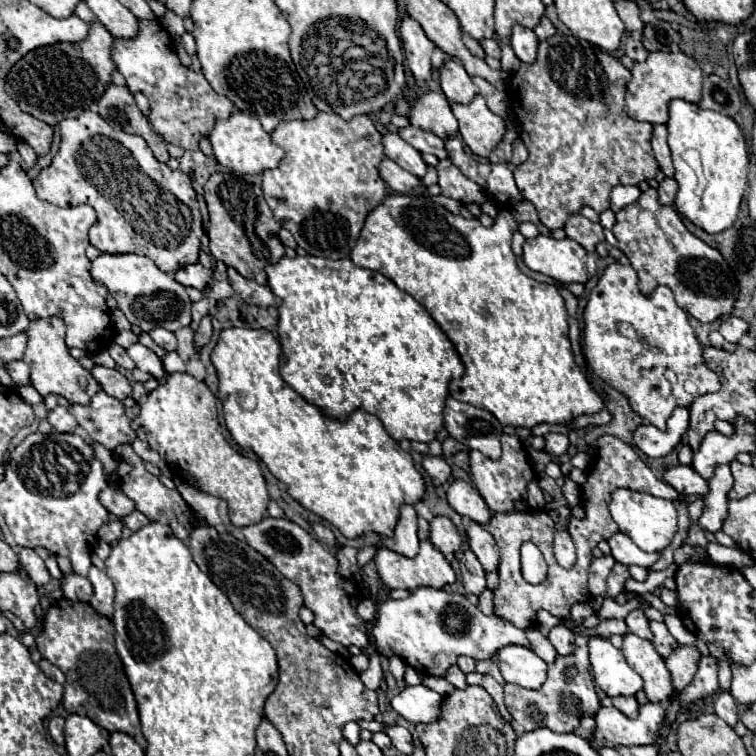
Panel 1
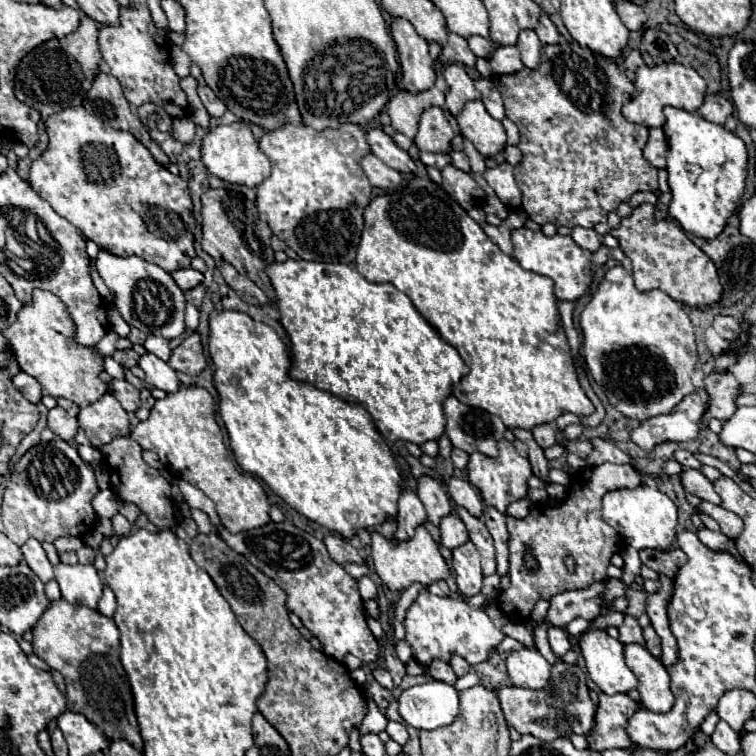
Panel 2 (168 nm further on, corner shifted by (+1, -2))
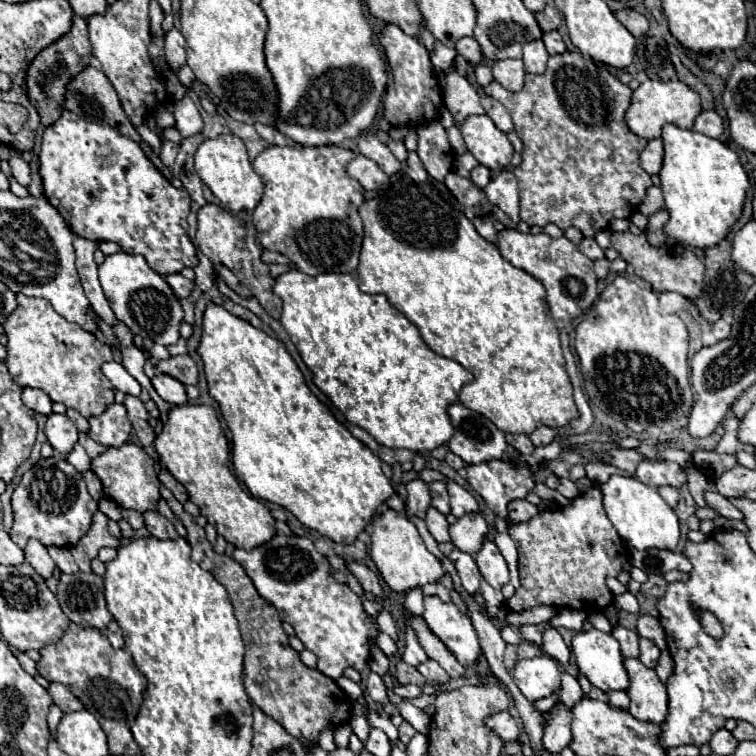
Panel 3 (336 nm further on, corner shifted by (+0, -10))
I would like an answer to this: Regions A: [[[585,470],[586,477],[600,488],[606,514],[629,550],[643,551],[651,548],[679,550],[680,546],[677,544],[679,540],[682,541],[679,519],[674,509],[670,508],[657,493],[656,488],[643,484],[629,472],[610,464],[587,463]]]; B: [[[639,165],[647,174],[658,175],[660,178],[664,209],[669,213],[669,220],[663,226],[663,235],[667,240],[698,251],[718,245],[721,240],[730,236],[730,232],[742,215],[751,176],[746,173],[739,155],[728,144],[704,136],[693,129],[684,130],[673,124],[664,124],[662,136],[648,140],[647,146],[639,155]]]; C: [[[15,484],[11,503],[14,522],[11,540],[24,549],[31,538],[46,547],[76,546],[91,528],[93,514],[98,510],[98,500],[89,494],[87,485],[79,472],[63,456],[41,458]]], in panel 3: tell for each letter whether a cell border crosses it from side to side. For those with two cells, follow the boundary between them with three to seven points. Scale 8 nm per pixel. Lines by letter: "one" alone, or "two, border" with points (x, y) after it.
A: two, border (632, 476), (614, 473), (598, 485)
B: two, border (661, 138), (663, 156), (658, 175)
C: one

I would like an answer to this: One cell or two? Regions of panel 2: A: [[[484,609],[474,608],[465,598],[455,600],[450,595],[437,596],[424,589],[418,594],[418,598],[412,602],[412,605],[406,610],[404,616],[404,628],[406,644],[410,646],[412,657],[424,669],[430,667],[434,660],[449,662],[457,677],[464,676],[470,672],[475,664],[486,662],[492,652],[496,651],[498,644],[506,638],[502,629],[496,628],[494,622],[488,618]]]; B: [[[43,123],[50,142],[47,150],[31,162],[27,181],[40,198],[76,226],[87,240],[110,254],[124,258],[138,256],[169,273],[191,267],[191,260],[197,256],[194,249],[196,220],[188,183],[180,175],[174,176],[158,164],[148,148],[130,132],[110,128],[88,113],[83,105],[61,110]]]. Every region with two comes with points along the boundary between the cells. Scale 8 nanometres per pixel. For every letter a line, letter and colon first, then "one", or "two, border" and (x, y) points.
A: two, border (449, 661), (455, 654), (459, 654), (472, 667)
B: one

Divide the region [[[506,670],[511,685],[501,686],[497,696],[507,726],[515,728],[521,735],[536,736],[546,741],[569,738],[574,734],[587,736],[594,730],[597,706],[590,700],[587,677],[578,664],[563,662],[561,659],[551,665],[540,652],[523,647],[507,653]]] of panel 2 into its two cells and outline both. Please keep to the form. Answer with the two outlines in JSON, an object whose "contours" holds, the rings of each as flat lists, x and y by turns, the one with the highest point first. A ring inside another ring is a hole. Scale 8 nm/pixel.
{"contours":[[[523,647,507,653,506,670,511,685,541,690,549,685,551,664,535,649]],[[561,659,551,665,551,679,544,689,529,690,513,685,501,686,497,696,507,726,515,728,521,735,536,736,546,741,569,738,574,734,591,734,596,724,597,706,590,700,586,680,586,674,578,664,563,662]]]}

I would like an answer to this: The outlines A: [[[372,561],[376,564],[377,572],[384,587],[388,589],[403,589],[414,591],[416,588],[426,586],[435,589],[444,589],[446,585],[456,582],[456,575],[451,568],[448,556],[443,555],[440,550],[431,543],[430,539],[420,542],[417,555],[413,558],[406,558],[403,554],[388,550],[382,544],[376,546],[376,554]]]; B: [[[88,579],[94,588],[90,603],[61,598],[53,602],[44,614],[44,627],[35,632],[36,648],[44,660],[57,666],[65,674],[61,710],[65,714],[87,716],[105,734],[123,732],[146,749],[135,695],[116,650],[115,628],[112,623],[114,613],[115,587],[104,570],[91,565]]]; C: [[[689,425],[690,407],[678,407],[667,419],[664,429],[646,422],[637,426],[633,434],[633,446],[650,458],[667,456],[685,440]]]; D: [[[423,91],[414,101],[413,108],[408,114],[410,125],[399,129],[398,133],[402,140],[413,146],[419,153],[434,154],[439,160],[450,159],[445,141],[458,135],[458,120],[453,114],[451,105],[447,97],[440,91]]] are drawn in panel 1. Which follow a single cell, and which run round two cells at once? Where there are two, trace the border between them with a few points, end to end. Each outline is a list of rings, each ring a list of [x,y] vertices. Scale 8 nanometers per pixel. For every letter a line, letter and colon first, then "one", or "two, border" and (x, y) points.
A: one
B: two, border (90, 602), (90, 605), (95, 610), (111, 619)
C: one
D: two, border (410, 125), (412, 124), (423, 130), (431, 131), (444, 141)

